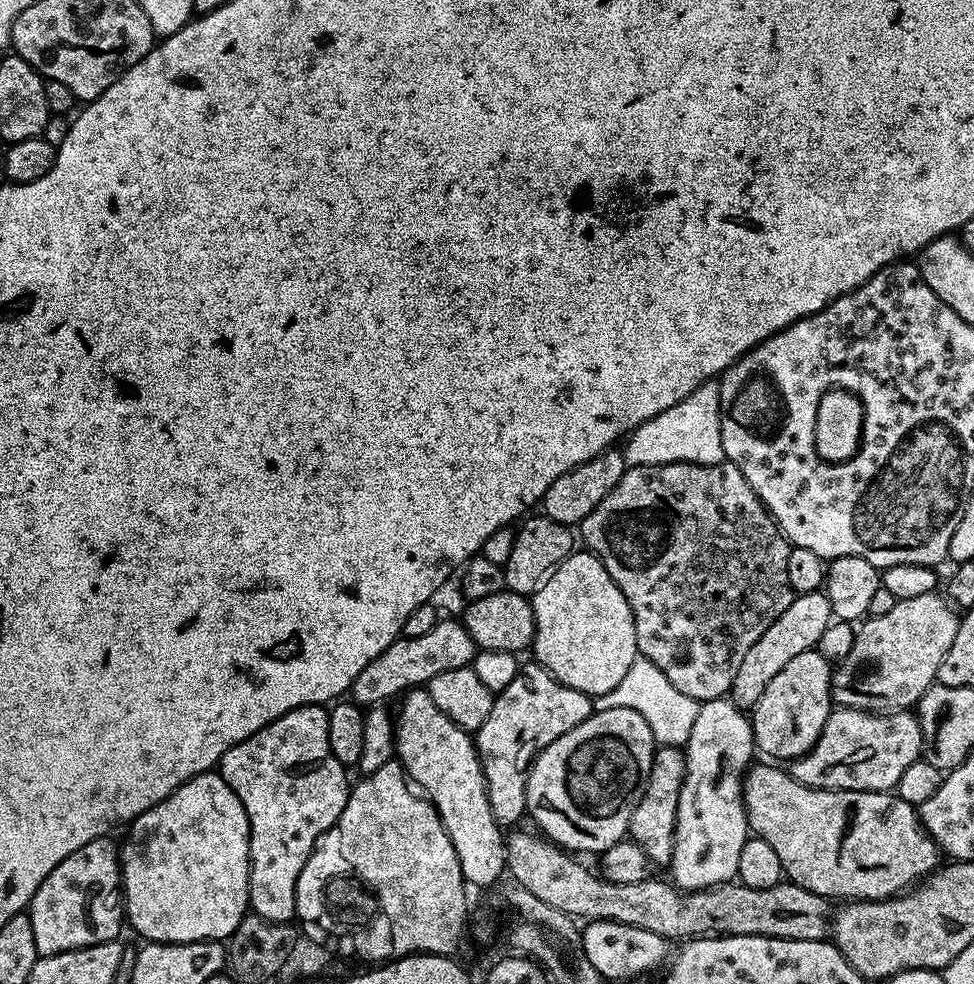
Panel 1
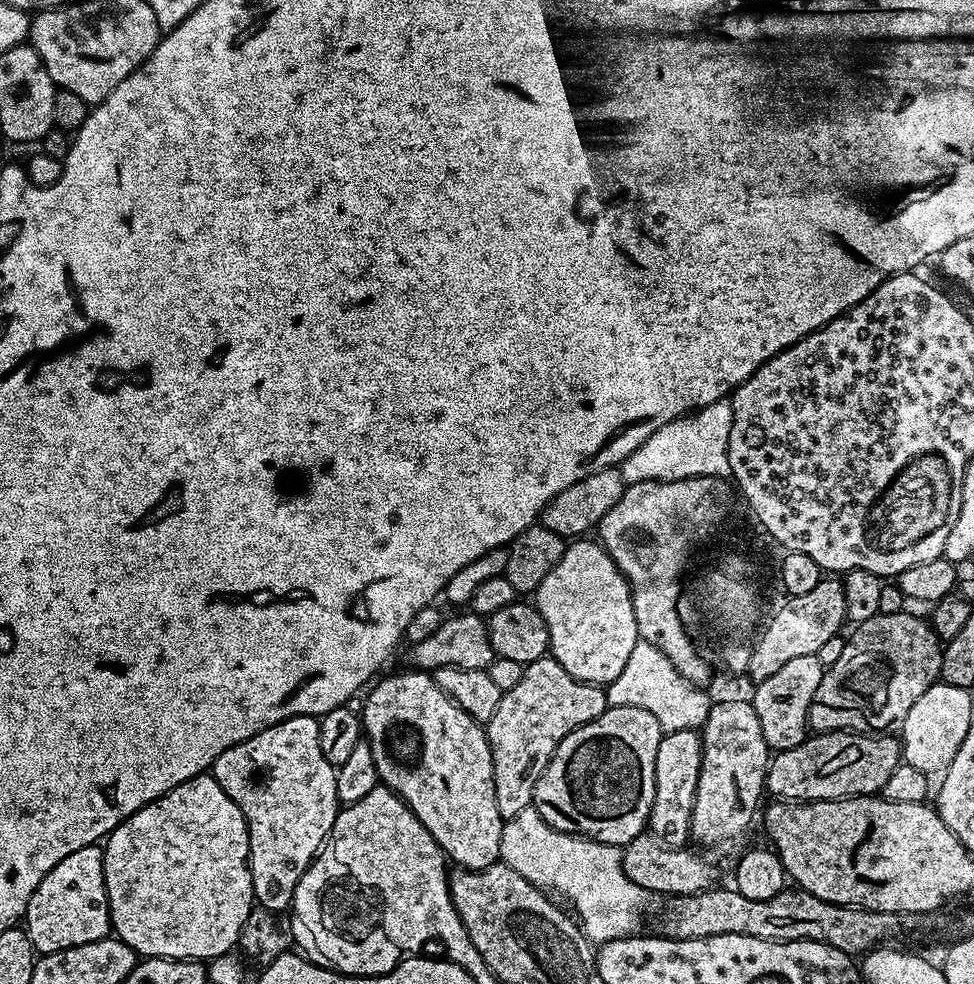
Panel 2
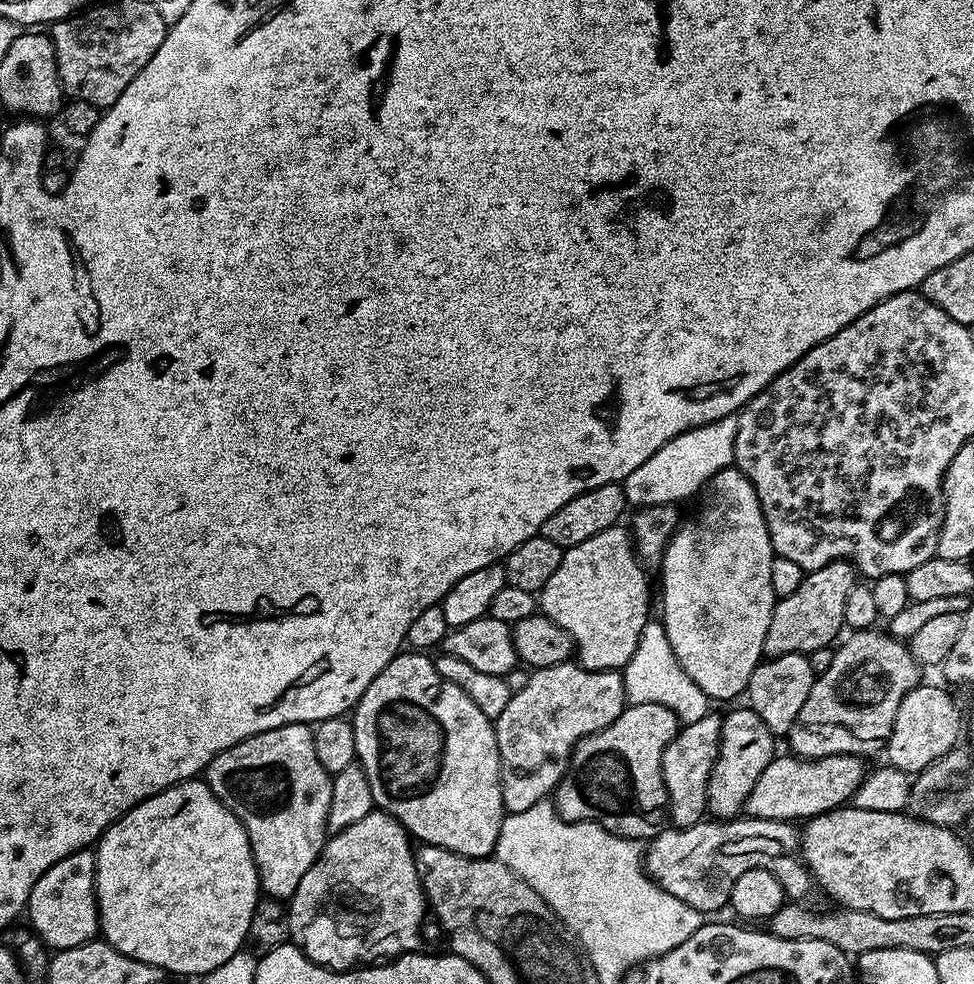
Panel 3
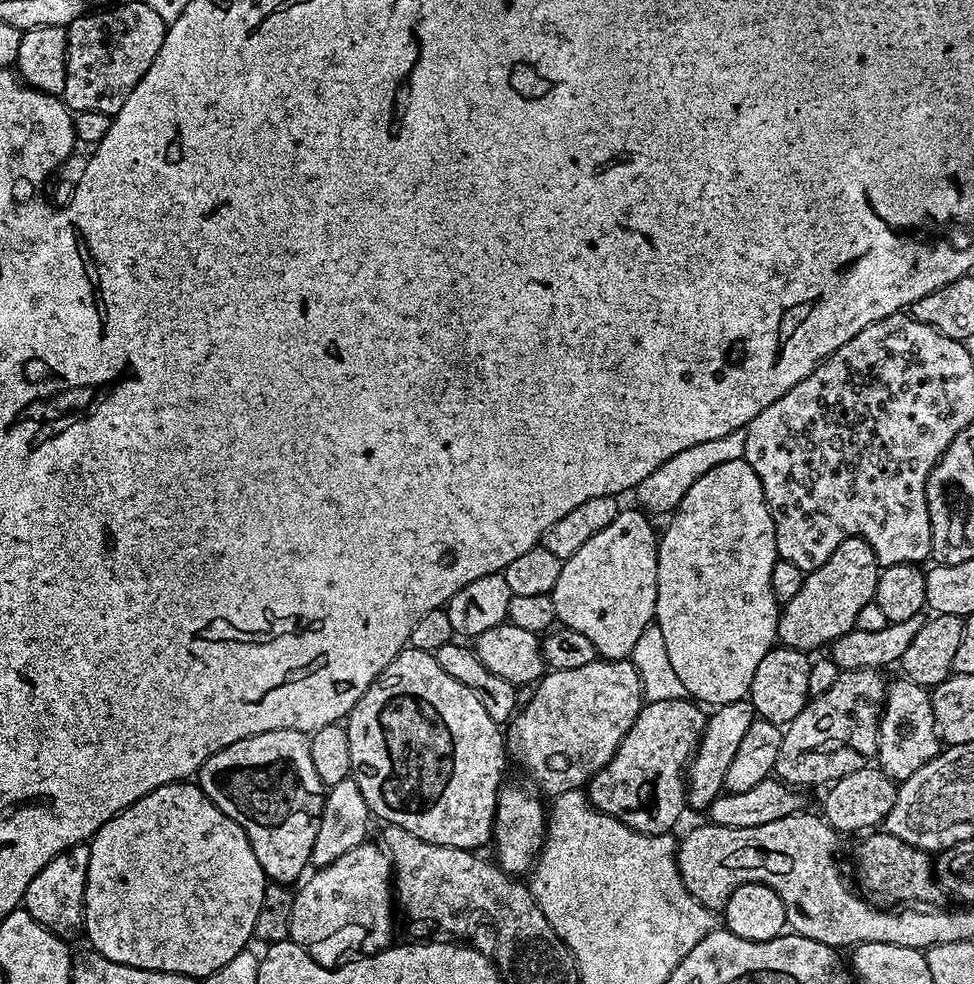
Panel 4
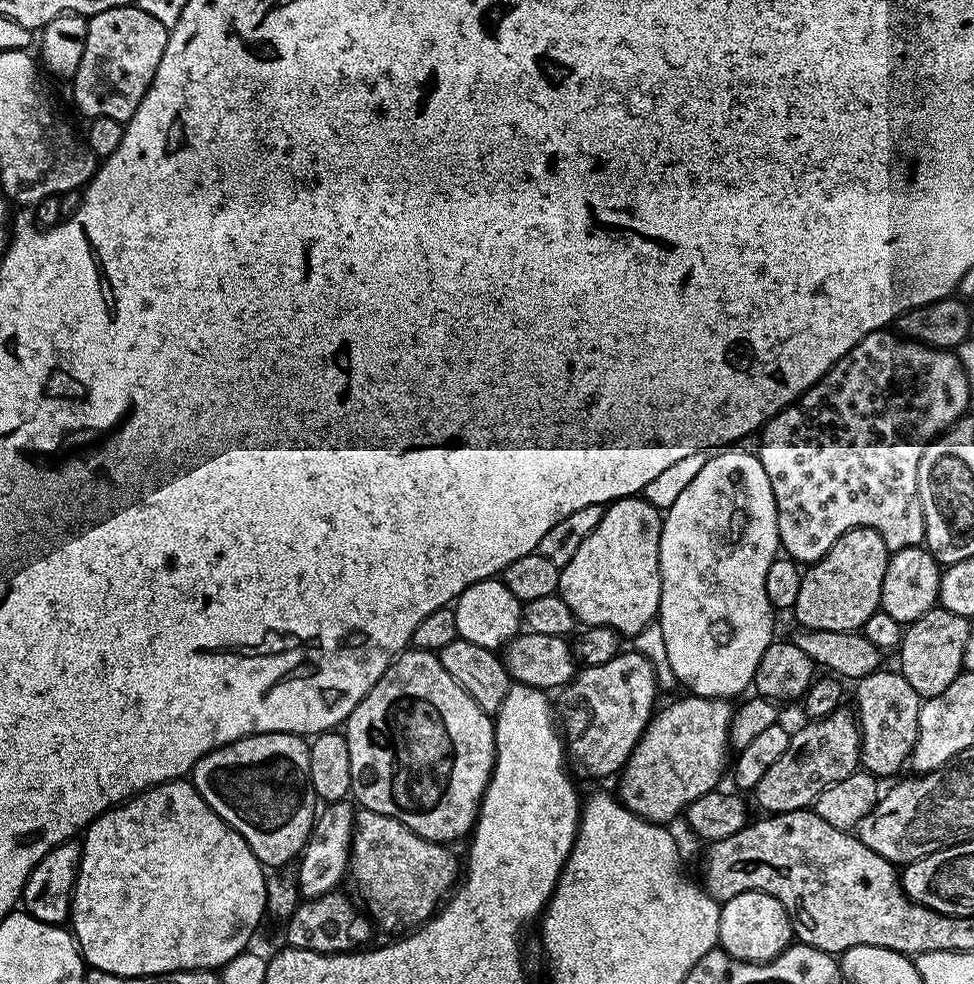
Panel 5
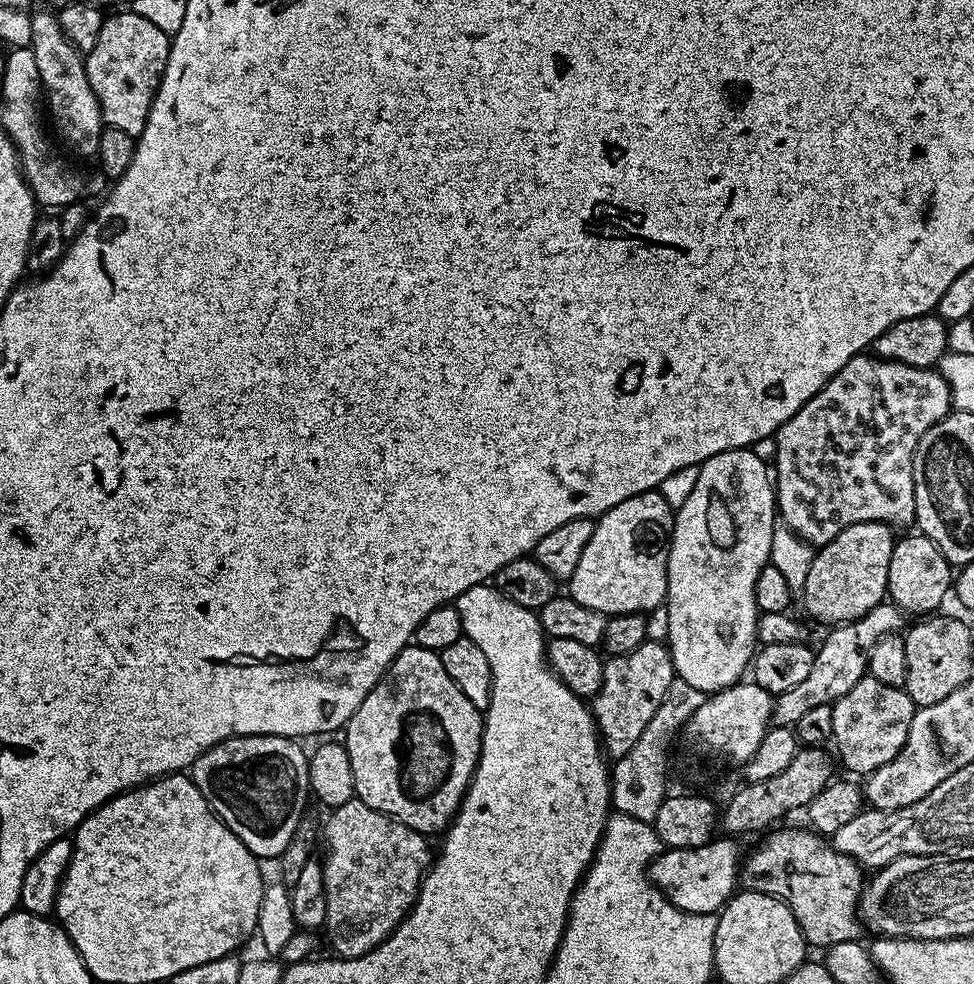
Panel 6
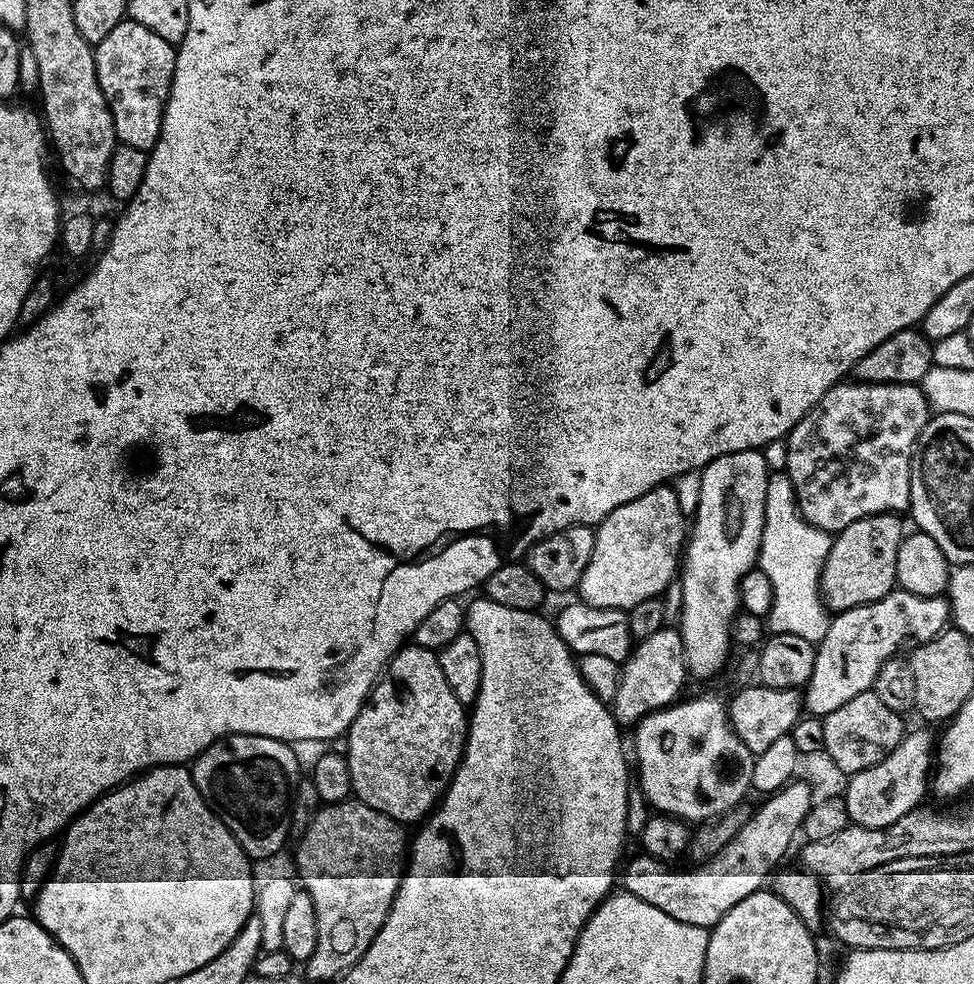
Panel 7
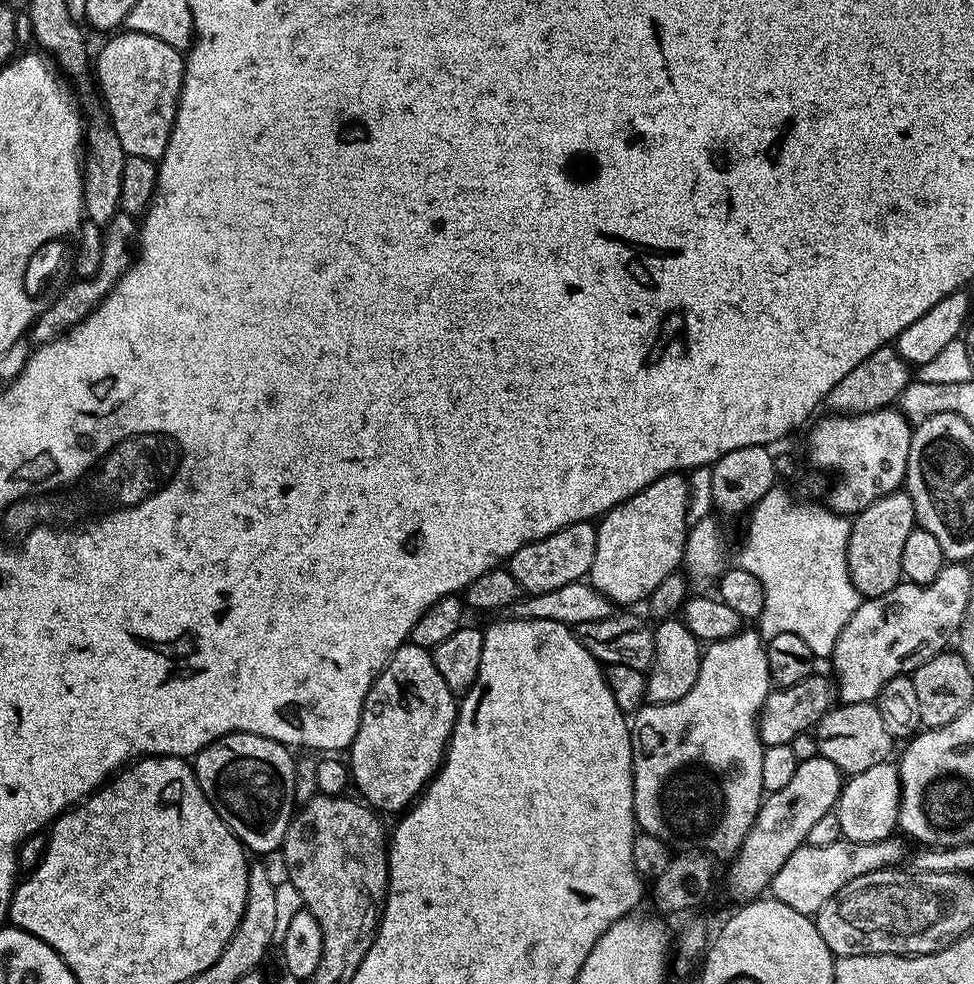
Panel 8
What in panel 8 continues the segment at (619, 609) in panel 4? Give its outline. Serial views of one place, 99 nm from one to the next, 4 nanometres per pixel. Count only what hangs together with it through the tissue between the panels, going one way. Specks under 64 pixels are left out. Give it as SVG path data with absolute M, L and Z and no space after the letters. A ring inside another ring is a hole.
M671 472L658 478L650 486L646 486L642 492L634 494L626 502L605 512L599 521L596 530L594 562L590 573L592 587L608 597L616 606L636 604L639 600L640 603L647 601L649 594L658 586L662 586L662 582L671 572L681 567L689 527L687 479L679 472Z

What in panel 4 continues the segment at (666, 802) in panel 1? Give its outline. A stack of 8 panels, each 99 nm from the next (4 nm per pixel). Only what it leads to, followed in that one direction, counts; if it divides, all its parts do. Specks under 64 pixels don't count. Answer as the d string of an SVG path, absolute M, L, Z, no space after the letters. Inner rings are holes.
M751 699L735 700L729 704L721 704L716 712L704 721L704 732L700 735L700 743L692 754L686 769L686 804L700 814L707 813L708 808L725 791L724 779L726 770L730 770L730 761L742 742L742 734L750 730L753 720L757 719L756 709Z

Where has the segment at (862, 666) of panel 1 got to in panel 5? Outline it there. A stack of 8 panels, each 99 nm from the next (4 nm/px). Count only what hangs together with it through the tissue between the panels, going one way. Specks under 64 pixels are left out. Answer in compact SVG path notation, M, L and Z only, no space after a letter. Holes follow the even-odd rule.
M837 710L821 720L805 723L805 728L793 731L782 758L762 774L762 782L754 789L761 813L777 816L803 808L811 809L818 794L842 778L850 778L860 768L860 726L851 711Z

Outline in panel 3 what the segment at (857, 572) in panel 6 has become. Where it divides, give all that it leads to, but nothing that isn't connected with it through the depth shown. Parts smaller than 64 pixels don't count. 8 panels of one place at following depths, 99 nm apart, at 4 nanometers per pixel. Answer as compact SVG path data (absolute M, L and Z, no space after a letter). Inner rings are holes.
M835 560L805 575L802 586L794 594L781 596L770 618L770 630L766 630L764 656L771 658L795 652L810 653L829 647L832 639L845 627L846 594L858 582L858 573L849 561Z

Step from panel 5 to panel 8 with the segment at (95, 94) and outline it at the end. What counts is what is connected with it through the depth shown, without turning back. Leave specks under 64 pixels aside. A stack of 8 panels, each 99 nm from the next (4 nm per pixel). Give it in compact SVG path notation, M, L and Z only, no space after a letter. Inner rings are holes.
M120 30L105 40L108 41L101 46L100 53L94 56L94 76L96 72L104 104L108 107L107 119L114 134L118 134L118 142L122 142L125 156L158 162L164 157L176 112L180 109L185 57L174 50L174 46L150 38L150 34Z

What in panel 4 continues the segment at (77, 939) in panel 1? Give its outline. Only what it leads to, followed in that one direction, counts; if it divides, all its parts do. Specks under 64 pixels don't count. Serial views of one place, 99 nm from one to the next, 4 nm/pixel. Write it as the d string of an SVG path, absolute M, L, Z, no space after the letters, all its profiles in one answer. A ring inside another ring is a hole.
M87 843L76 844L58 854L26 886L26 894L22 901L25 908L38 923L46 926L54 935L66 942L78 937L84 930L84 895L86 894L86 874L90 862L90 847Z

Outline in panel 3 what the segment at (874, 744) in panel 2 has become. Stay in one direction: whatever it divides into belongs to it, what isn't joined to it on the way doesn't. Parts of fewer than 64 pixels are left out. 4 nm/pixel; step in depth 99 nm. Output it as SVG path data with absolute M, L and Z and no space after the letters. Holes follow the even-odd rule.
M795 754L777 755L762 770L762 778L754 782L746 805L749 817L757 820L807 821L835 808L847 805L855 797L858 786L866 775L865 761L859 756L827 756L817 760L806 760Z

